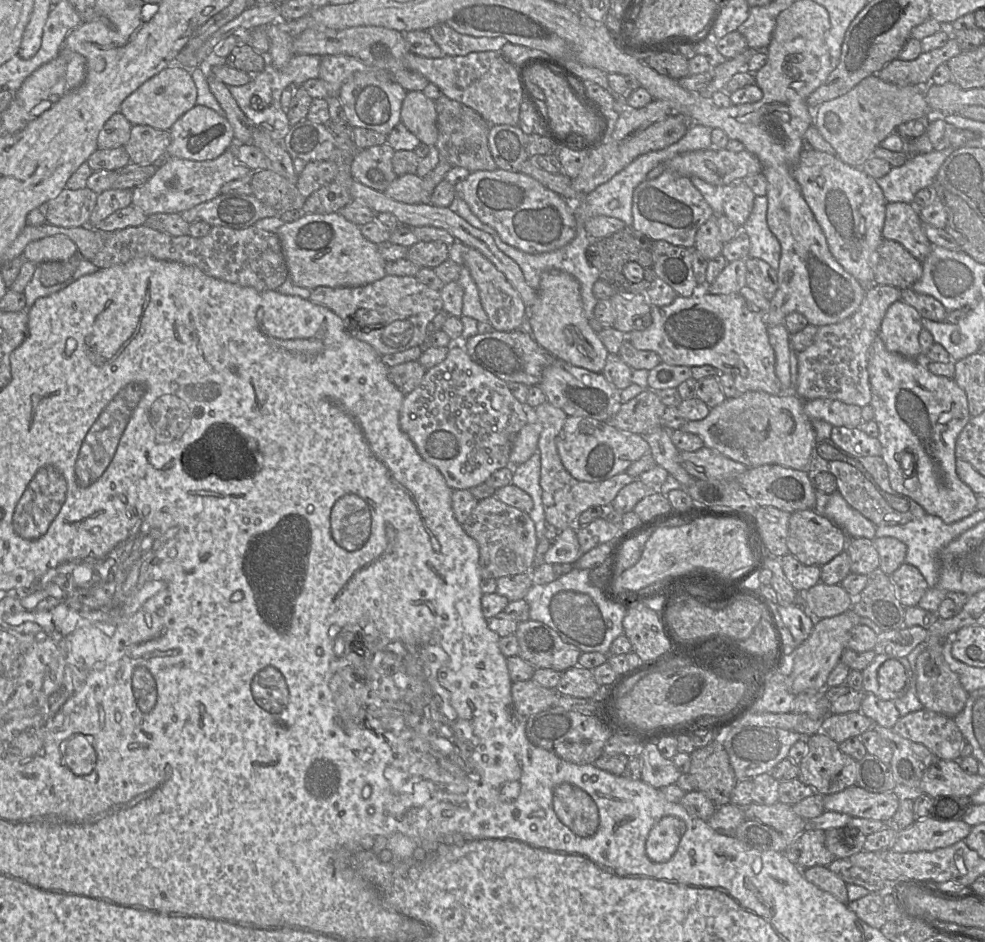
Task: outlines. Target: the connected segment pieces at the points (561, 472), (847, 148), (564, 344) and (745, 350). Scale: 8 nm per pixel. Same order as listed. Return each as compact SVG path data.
M548 401L531 410L531 420L541 425L541 433L538 439L541 462L539 484L542 489L545 520L557 528L558 531L576 527L580 514L590 507L609 507L618 492L634 480L625 472L601 482L585 482L575 479L564 468L555 443L556 437L562 430L567 417L563 410L553 406Z
M877 75L863 79L850 91L819 105L814 113L814 125L844 163L862 168L880 143L896 133L899 125L913 119L935 114L930 112L922 86L899 86L882 81Z
M551 270L542 275L536 291L538 301L529 318L535 341L558 360L602 373L609 352L585 317L579 282L566 272Z
M699 289L689 297L677 295L669 305L651 306L650 314L652 323L646 329L625 334L636 349L654 351L669 365L713 366L733 377L739 394L764 391L783 395L775 373L776 359L769 343L765 313L747 303L740 293L710 294Z

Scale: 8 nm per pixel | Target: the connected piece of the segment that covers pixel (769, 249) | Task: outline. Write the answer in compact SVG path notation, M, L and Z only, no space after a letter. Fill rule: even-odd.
M756 195L752 211L741 230L744 230L750 239L749 257L761 259L777 270L781 246L768 227L767 208L767 197Z

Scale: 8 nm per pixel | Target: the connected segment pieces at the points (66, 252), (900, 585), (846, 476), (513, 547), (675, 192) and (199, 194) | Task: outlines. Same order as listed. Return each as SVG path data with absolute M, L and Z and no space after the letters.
M59 233L28 243L22 256L27 261L39 264L47 261L67 261L77 253L75 243Z
M903 563L891 576L896 586L898 599L906 607L917 606L929 589L928 583L919 569Z
M831 438L815 442L810 461L805 470L801 471L833 474L837 490L846 502L876 526L906 524L927 514L920 504L891 487L887 465L881 456L854 457L842 450Z
M495 495L479 500L462 524L465 533L479 546L479 573L481 578L498 579L533 569L538 543L535 525L529 514L500 501Z
M667 169L658 177L641 182L633 191L632 227L653 241L664 240L676 246L694 248L698 229L713 214L712 208L689 177L679 176Z
M231 148L216 159L207 161L165 157L145 184L132 189L132 205L143 211L147 217L157 213L182 213L217 197L224 184L233 180L249 179L251 173L234 156Z

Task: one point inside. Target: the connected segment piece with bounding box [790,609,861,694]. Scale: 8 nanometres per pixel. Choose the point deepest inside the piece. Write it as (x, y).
(814, 659)

